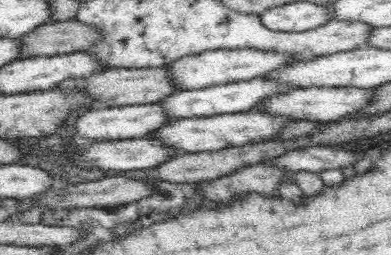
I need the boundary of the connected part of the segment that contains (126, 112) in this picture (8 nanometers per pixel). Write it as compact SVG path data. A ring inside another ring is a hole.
M160 103L139 104L119 107L99 106L92 110L86 110L76 120L76 137L93 139L94 141L118 141L127 139L145 139L154 135L166 122L176 118L168 117L164 107Z

